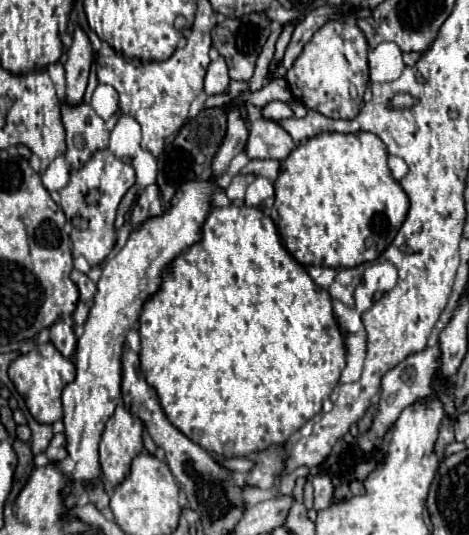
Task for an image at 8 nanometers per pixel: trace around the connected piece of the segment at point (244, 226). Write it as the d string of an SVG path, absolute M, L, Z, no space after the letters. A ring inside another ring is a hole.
M214 207L210 209L204 225L202 225L202 239L182 251L176 259L170 261L166 271L162 273L162 283L158 291L144 303L140 313L140 369L160 397L160 405L168 417L168 421L182 431L190 441L200 445L212 455L220 457L244 457L256 451L264 451L272 443L284 443L290 435L294 435L306 421L322 411L324 401L332 393L338 383L340 371L346 365L346 347L340 327L332 313L332 299L326 289L320 289L304 271L304 267L282 247L274 221L264 215L256 207Z

